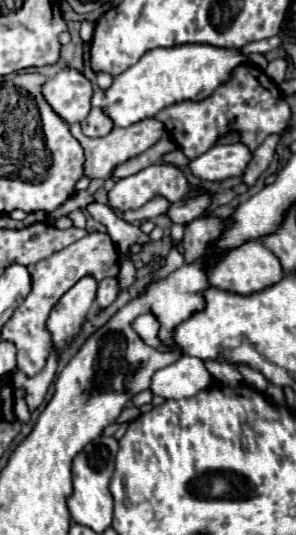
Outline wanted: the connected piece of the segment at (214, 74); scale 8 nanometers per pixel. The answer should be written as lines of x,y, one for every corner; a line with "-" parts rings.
182,44
174,48
154,48
146,52
132,68
118,74
108,90
94,86
92,106
100,106
114,120
116,126
130,126
144,118
152,118
156,112
182,100
206,100
214,94
218,84
230,80
234,68
248,58
240,50
218,48
212,44

